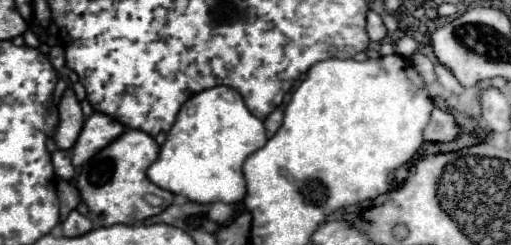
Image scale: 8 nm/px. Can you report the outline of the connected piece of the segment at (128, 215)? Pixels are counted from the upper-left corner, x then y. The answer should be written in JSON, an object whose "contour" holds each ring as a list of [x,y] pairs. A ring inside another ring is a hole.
{"contour":[[[127,129],[123,135],[119,135],[113,143],[109,143],[105,149],[101,149],[91,161],[87,161],[81,167],[75,187],[81,191],[81,199],[87,203],[95,227],[107,227],[115,223],[133,225],[137,221],[153,217],[155,213],[161,213],[163,209],[167,209],[167,205],[173,203],[173,193],[157,187],[145,175],[149,165],[157,159],[157,155],[159,155],[159,145],[151,135],[139,129]],[[147,193],[161,197],[163,205],[159,207],[149,205],[145,201]]]}

